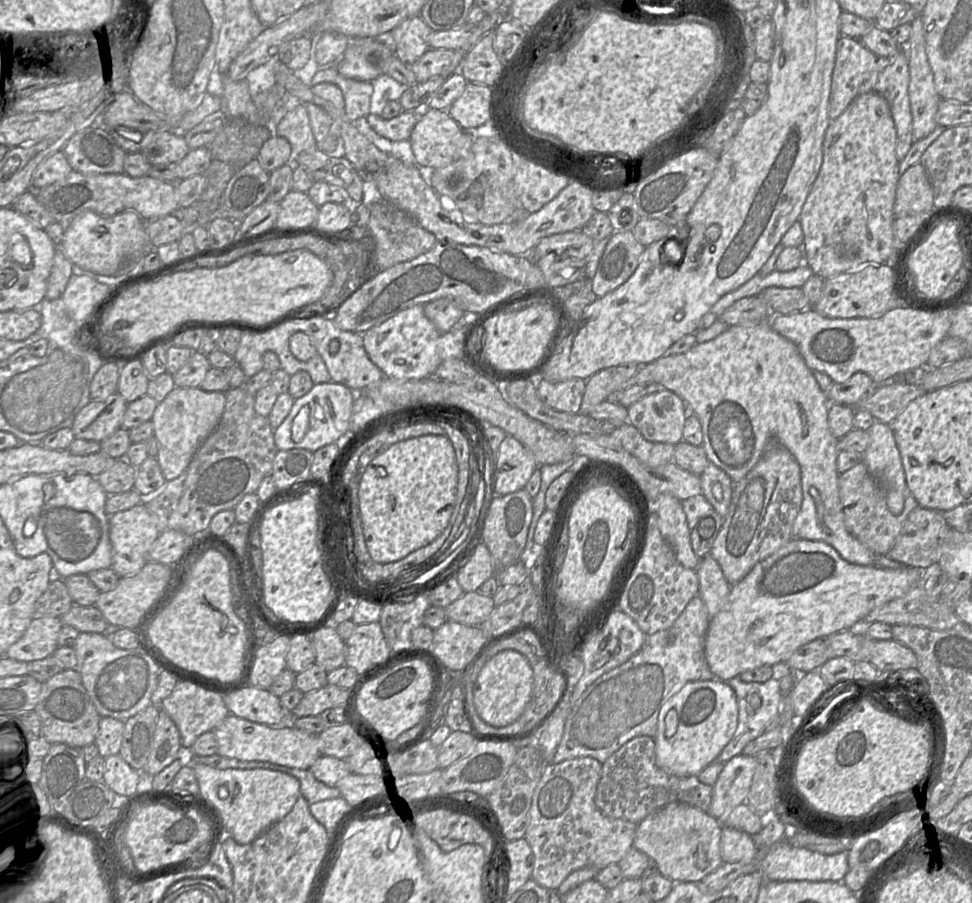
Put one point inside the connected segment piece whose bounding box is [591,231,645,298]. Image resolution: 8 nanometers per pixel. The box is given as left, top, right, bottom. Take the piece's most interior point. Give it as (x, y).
(623, 252)

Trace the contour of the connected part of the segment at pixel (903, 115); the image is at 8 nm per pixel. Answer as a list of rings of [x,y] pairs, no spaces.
[[[841,35],[836,44],[835,65],[832,73],[829,98],[830,120],[838,118],[857,96],[868,92],[876,92],[882,95],[889,105],[897,132],[896,157],[900,162],[913,144],[913,117],[909,100],[909,65],[905,48],[901,48],[893,56],[882,57],[864,47],[859,39]]]

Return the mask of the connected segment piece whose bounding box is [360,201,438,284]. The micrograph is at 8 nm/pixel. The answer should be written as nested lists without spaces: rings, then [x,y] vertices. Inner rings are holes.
[[[387,201],[370,206],[370,217],[366,227],[369,236],[360,239],[360,243],[364,243],[368,250],[361,284],[372,279],[374,274],[428,252],[438,242],[436,237],[422,228],[415,218]]]

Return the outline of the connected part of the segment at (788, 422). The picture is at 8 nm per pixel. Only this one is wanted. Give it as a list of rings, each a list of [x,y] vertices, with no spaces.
[[[768,320],[728,327],[716,338],[696,343],[682,354],[665,356],[641,366],[629,379],[624,379],[616,367],[602,369],[585,381],[585,391],[579,413],[588,415],[590,409],[606,400],[614,391],[645,382],[655,382],[676,393],[695,414],[703,431],[703,448],[709,462],[725,471],[733,483],[740,481],[759,462],[768,446],[777,441],[795,457],[801,469],[803,500],[798,516],[793,523],[793,538],[823,541],[831,545],[840,556],[851,564],[873,566],[876,554],[858,541],[846,528],[839,495],[837,469],[838,443],[830,430],[828,412],[829,398],[818,382],[813,371],[806,365],[797,346],[774,331]]]

